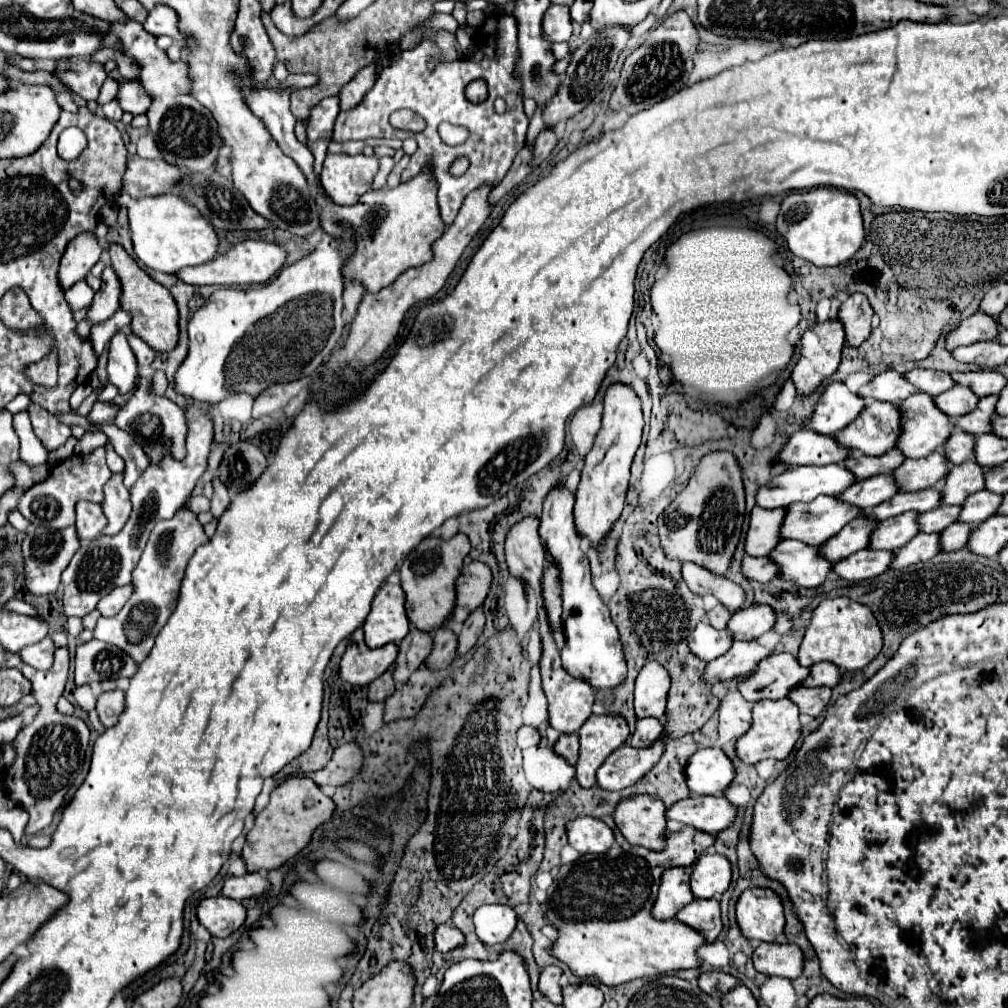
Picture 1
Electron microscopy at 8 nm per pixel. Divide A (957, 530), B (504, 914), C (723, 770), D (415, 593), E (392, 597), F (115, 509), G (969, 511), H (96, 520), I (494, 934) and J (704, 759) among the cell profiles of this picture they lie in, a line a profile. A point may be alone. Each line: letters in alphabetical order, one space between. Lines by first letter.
A
B I
C J
D
E
F
G
H

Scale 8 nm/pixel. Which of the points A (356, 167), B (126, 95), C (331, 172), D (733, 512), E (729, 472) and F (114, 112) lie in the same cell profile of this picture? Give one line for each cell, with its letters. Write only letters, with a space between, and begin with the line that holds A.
A C
B
D E
F

